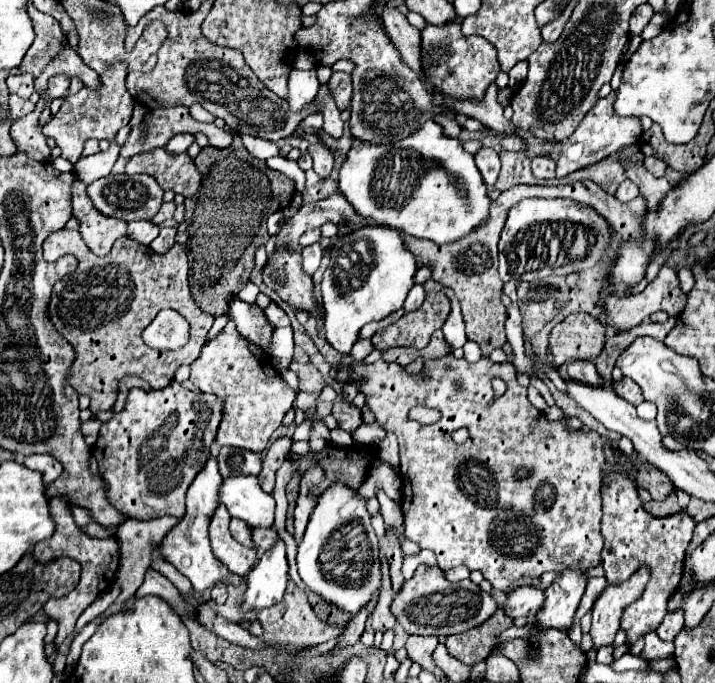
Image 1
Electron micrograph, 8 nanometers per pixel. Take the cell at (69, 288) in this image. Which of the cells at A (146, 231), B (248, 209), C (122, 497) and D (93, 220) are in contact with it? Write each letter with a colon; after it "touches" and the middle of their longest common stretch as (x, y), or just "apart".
A: touches (137, 241)
B: touches (191, 289)
C: touches (162, 387)
D: touches (92, 250)

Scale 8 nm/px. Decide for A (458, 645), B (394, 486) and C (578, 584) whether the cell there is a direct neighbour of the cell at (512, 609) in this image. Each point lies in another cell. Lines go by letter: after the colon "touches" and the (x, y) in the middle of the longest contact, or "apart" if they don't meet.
A: touches (507, 613)
B: apart
C: touches (543, 605)

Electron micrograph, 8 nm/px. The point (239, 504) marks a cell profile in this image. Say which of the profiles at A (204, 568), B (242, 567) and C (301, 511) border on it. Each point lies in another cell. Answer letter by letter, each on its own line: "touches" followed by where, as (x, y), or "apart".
A: touches (219, 490)
B: touches (227, 508)
C: apart

